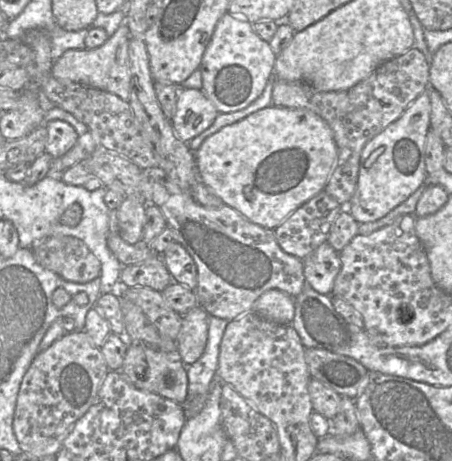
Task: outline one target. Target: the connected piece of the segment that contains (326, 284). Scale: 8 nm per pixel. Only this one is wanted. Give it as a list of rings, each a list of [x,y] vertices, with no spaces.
[[[325,242],[302,261],[307,286],[320,294],[331,295],[341,269],[339,253]]]

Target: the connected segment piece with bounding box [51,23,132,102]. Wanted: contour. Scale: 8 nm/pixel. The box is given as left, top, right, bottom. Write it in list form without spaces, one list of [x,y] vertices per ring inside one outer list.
[[[123,23],[101,46],[94,49],[66,50],[52,65],[51,74],[59,80],[69,80],[117,95],[124,101],[130,99],[131,73],[128,47],[131,40],[128,26]]]

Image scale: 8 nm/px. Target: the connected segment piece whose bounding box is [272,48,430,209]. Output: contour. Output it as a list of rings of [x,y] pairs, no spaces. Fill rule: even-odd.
[[[411,48],[401,56],[383,63],[366,79],[345,91],[320,92],[305,82],[276,80],[272,89],[272,105],[312,111],[329,125],[337,146],[337,161],[324,191],[345,209],[357,187],[360,157],[364,146],[395,122],[423,92],[428,91],[429,74],[430,65],[425,55],[417,48]]]

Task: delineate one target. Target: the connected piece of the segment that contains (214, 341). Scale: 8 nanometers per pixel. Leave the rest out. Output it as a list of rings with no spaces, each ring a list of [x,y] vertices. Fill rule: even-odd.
[[[209,317],[208,338],[201,357],[187,366],[188,393],[187,400],[201,394],[208,394],[212,381],[217,375],[221,340],[229,320]]]

